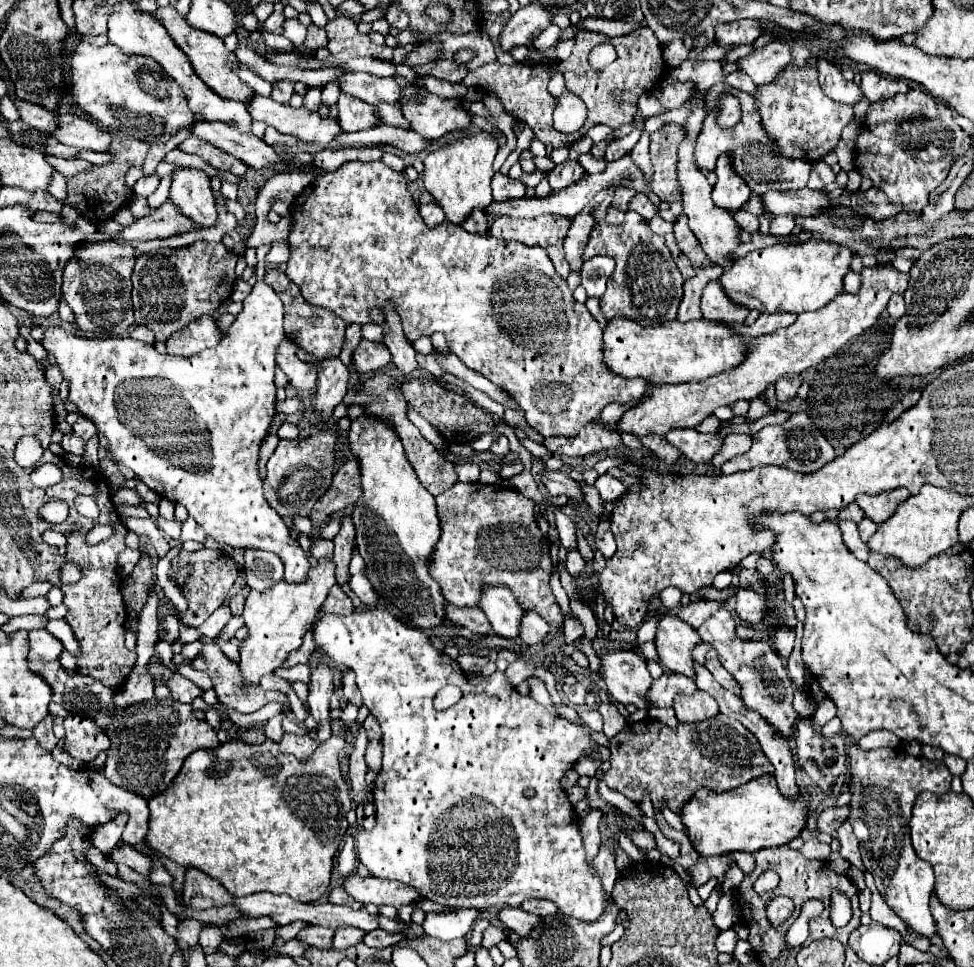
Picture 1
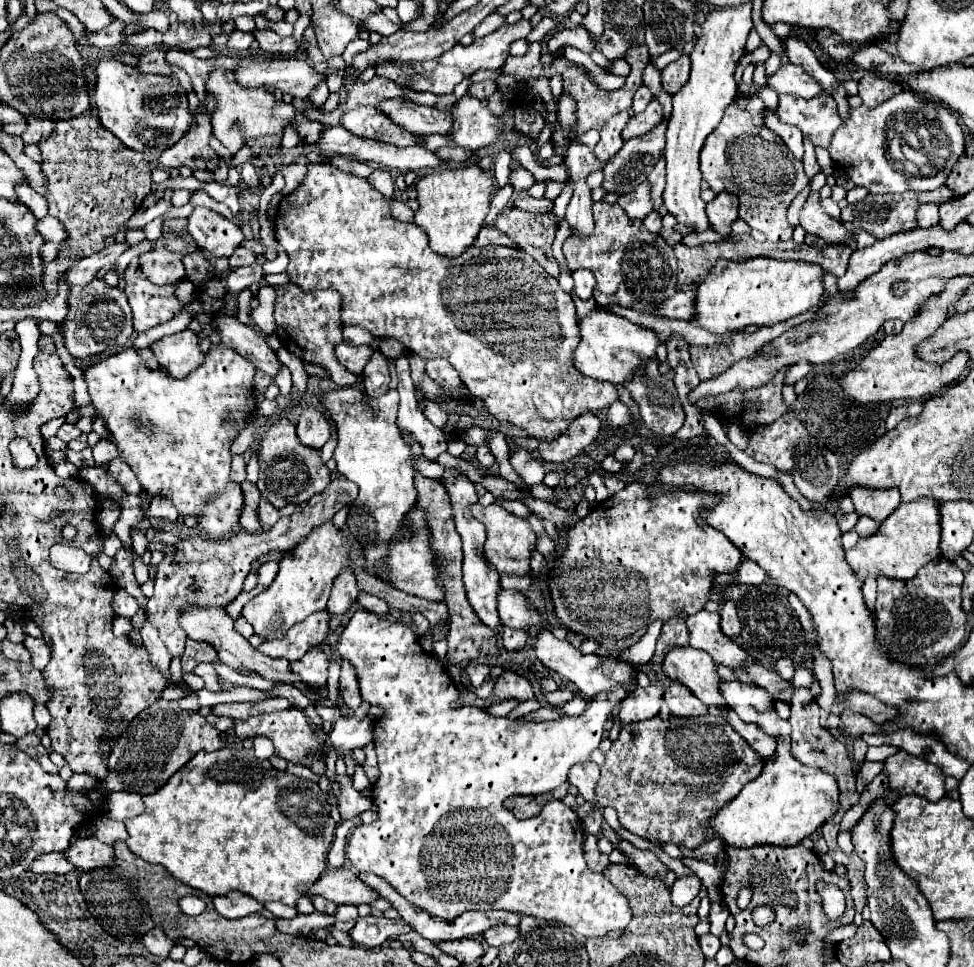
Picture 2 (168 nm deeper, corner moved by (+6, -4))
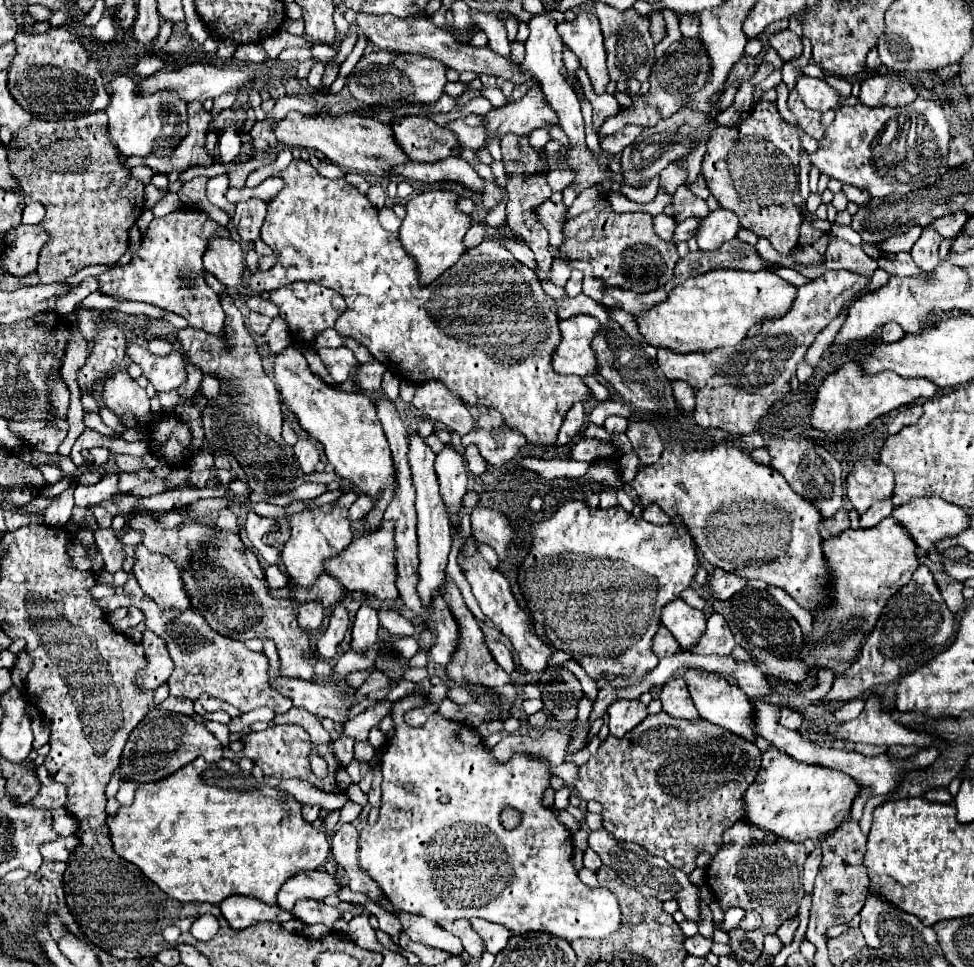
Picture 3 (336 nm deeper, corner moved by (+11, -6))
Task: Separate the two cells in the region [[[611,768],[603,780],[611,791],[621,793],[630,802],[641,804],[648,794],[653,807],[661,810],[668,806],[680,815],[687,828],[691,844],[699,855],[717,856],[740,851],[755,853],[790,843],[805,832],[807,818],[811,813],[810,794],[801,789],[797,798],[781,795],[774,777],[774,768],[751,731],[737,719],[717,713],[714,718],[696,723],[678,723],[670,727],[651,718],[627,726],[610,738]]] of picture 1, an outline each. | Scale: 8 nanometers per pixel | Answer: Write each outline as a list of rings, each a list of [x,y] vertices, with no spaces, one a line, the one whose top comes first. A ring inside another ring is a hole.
[[[717,713],[714,718],[696,723],[678,723],[670,727],[651,718],[640,722],[627,723],[627,726],[610,738],[611,768],[604,773],[603,780],[611,791],[621,793],[630,802],[641,804],[648,794],[653,807],[661,810],[668,806],[675,814],[680,815],[687,802],[692,801],[699,789],[708,789],[716,794],[737,789],[742,784],[760,776],[774,776],[774,768],[759,745],[759,741],[751,731],[737,719]]]
[[[760,776],[721,794],[699,789],[692,801],[685,804],[680,819],[699,855],[717,856],[736,851],[755,853],[783,846],[804,834],[807,818],[812,811],[809,795],[806,789],[801,789],[797,798],[785,798],[774,776]]]

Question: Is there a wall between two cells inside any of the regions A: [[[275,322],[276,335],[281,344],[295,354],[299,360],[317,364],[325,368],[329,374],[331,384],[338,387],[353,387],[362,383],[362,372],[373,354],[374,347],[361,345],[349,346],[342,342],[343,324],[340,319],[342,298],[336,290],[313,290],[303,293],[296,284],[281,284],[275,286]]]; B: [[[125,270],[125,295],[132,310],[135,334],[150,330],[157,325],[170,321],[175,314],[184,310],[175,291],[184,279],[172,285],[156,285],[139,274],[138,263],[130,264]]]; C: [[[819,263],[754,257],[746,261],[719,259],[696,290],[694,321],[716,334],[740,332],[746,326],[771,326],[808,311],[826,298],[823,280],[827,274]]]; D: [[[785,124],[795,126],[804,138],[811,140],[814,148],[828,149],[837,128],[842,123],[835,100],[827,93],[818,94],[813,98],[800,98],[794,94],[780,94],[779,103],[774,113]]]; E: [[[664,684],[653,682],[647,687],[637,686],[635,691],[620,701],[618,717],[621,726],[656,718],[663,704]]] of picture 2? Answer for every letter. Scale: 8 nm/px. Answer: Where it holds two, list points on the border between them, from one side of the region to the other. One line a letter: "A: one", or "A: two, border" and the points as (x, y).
A: two, border (342, 343), (334, 349), (336, 359), (347, 370), (361, 375)
B: one
C: one
D: one
E: one

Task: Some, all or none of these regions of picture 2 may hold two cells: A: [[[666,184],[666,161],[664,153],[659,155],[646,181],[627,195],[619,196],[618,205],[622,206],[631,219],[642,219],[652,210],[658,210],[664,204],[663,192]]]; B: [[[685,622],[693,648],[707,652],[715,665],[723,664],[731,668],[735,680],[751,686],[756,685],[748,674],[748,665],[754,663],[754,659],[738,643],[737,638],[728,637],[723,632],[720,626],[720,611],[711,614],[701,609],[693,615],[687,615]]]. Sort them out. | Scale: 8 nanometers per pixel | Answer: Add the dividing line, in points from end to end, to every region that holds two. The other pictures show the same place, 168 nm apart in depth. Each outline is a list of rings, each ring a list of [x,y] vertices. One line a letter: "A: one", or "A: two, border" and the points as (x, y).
A: two, border (646, 181), (649, 184), (649, 199), (654, 209)
B: one

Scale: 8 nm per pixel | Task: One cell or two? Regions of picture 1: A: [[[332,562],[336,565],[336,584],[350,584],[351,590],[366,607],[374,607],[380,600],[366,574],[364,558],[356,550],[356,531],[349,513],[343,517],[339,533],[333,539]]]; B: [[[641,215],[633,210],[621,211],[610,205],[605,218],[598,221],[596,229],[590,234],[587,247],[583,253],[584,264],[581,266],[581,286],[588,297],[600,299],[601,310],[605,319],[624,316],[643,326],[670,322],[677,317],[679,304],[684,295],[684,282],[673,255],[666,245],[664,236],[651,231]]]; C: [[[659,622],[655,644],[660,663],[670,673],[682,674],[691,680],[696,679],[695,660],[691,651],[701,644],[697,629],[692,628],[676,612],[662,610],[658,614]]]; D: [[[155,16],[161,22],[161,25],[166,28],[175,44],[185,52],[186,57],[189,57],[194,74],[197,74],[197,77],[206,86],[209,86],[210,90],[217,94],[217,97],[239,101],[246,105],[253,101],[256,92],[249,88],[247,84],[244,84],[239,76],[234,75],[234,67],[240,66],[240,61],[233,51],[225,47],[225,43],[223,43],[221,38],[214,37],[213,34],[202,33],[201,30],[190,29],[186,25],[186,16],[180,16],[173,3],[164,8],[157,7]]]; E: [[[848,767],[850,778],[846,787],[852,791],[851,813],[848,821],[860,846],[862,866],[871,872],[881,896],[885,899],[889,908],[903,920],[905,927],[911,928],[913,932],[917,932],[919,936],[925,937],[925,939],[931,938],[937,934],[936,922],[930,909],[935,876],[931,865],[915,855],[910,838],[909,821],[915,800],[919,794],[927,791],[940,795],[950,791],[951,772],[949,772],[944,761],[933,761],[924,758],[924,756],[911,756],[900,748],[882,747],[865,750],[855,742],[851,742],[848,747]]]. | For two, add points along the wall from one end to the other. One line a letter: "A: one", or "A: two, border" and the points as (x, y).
A: two, border (355, 548), (349, 562), (350, 583)
B: two, border (585, 260), (600, 254), (609, 256), (615, 263), (600, 299)
C: one
D: one
E: one

